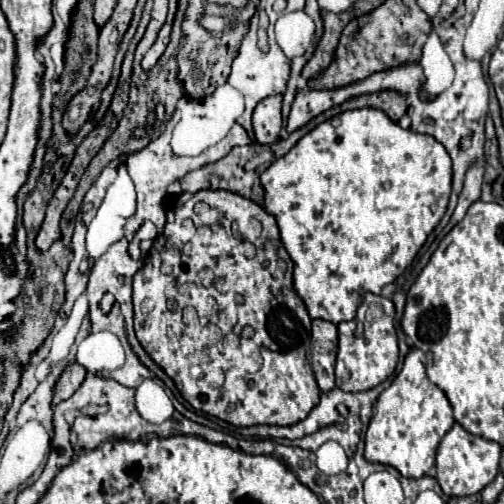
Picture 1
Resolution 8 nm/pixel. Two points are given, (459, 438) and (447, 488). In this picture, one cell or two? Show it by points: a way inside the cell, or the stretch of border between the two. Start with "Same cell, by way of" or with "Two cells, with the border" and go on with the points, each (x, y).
Same cell, by way of (444, 449), (445, 486)

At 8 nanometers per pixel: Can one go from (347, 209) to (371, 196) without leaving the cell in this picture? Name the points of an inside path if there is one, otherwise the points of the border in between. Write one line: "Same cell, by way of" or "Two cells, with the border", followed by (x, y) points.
Same cell, by way of (359, 210)

